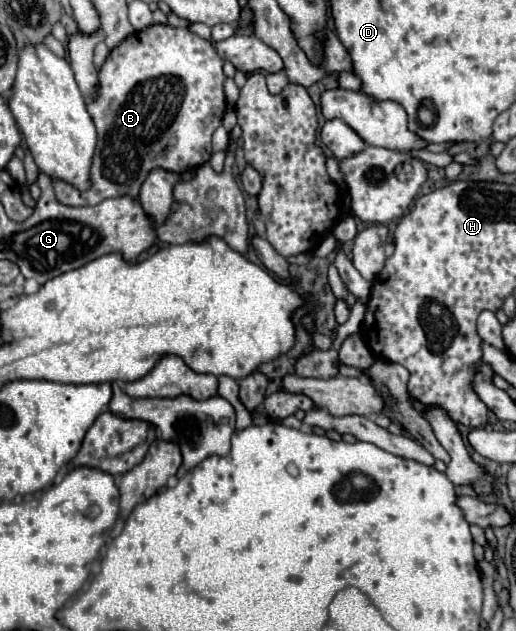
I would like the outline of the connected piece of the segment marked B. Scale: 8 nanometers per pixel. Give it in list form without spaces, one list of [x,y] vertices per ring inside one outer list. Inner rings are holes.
[[[153,24],[147,30],[127,36],[117,48],[111,50],[107,62],[99,68],[99,94],[93,102],[87,102],[87,110],[99,134],[97,152],[91,166],[91,188],[87,192],[79,192],[63,180],[53,180],[57,200],[69,206],[93,206],[107,198],[137,198],[141,184],[153,168],[181,174],[209,162],[211,136],[221,126],[227,108],[223,84],[223,58],[217,54],[211,40],[197,36],[189,28]]]

